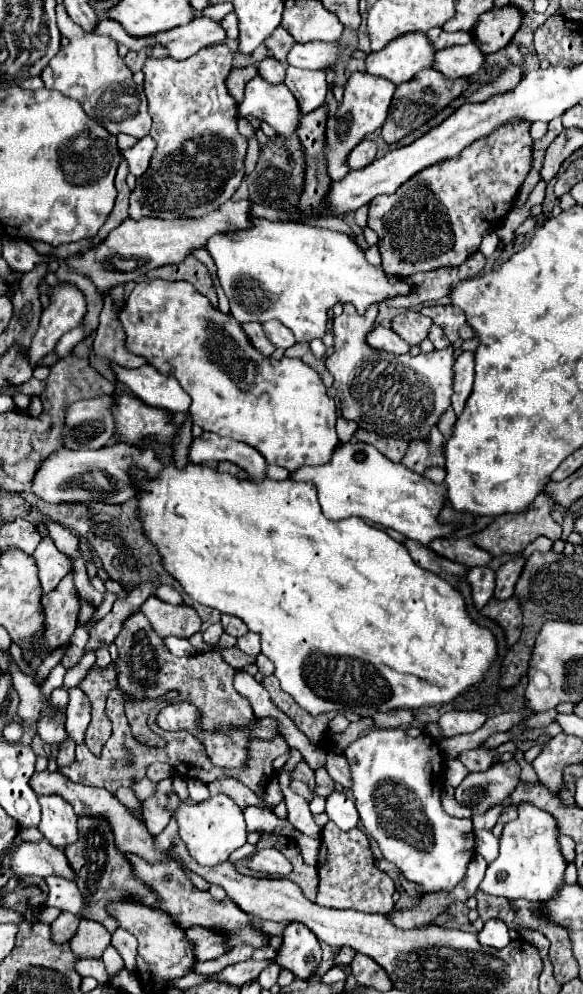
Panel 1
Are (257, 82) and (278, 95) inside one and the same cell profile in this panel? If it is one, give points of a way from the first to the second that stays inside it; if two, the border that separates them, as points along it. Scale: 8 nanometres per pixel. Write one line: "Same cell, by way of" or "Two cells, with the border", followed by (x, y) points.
Same cell, by way of (266, 92)

